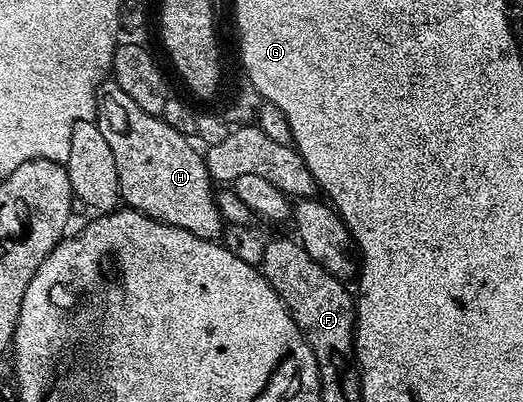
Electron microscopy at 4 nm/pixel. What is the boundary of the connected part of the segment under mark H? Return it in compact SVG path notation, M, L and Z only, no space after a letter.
M106 82L97 90L96 124L107 140L115 158L121 187L120 199L136 212L147 214L164 224L179 226L204 240L220 241L223 236L223 221L215 199L215 181L209 175L204 155L189 145L184 131L172 129L162 118L147 114L131 102L128 94L123 94L121 87Z

